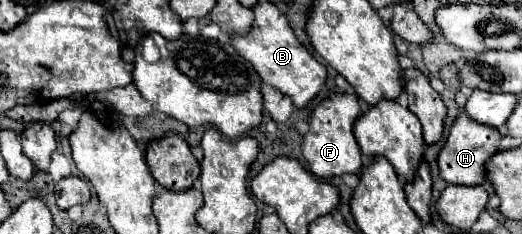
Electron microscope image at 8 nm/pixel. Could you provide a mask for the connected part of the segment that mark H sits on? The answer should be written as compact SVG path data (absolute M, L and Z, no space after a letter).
M460 112L458 120L450 128L446 146L438 154L440 176L448 184L484 184L486 160L496 152L500 152L500 140L502 140L502 134L496 128L490 128L486 124L474 124L474 120L468 120L466 112Z

